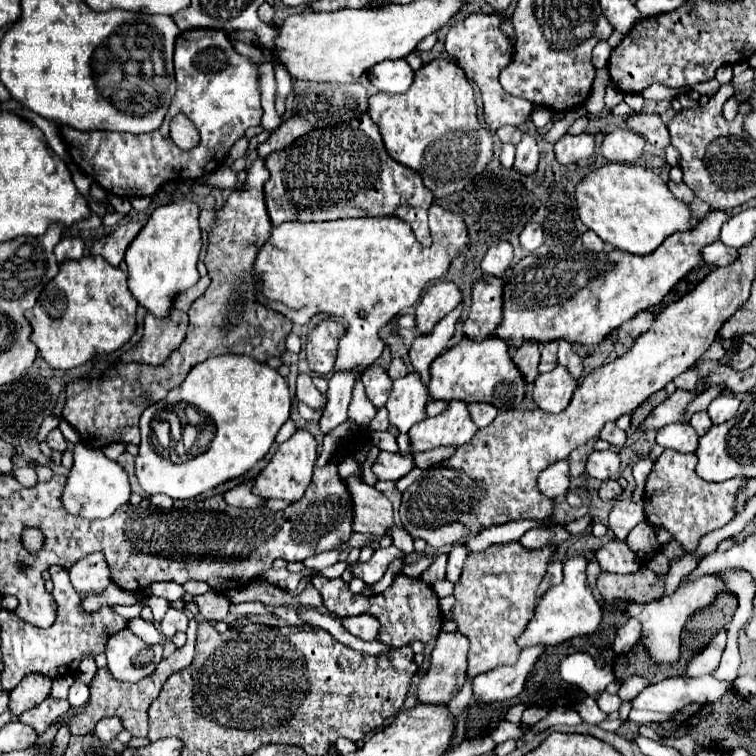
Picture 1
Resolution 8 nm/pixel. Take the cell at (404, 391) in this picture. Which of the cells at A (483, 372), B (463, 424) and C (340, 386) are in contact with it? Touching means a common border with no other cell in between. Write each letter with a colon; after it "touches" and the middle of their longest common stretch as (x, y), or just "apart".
A: touches (428, 392)
B: touches (415, 423)
C: apart

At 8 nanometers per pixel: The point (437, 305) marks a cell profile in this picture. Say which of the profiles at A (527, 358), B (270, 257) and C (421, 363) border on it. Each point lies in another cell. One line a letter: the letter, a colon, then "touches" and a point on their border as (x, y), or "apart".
A: apart
B: touches (424, 291)
C: touches (440, 320)

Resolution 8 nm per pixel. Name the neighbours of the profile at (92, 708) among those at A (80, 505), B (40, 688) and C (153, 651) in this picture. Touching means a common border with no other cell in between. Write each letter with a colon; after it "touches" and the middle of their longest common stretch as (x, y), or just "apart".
A: apart
B: apart
C: touches (129, 681)

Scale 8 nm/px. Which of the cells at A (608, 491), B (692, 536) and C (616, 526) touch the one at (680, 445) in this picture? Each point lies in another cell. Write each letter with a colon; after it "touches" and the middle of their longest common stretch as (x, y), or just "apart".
A: apart
B: touches (679, 451)
C: apart

